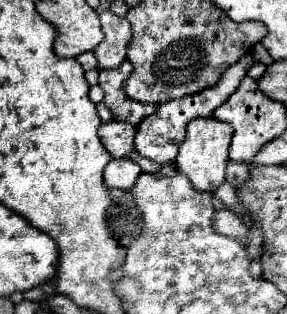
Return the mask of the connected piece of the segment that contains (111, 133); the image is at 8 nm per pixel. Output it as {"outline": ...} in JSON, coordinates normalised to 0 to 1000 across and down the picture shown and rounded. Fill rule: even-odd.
{"outline":[[[408,382],[352,395],[345,408],[352,452],[394,503],[429,503],[470,484],[470,452],[463,452],[470,427],[477,427],[477,408],[463,395],[429,395]]]}

